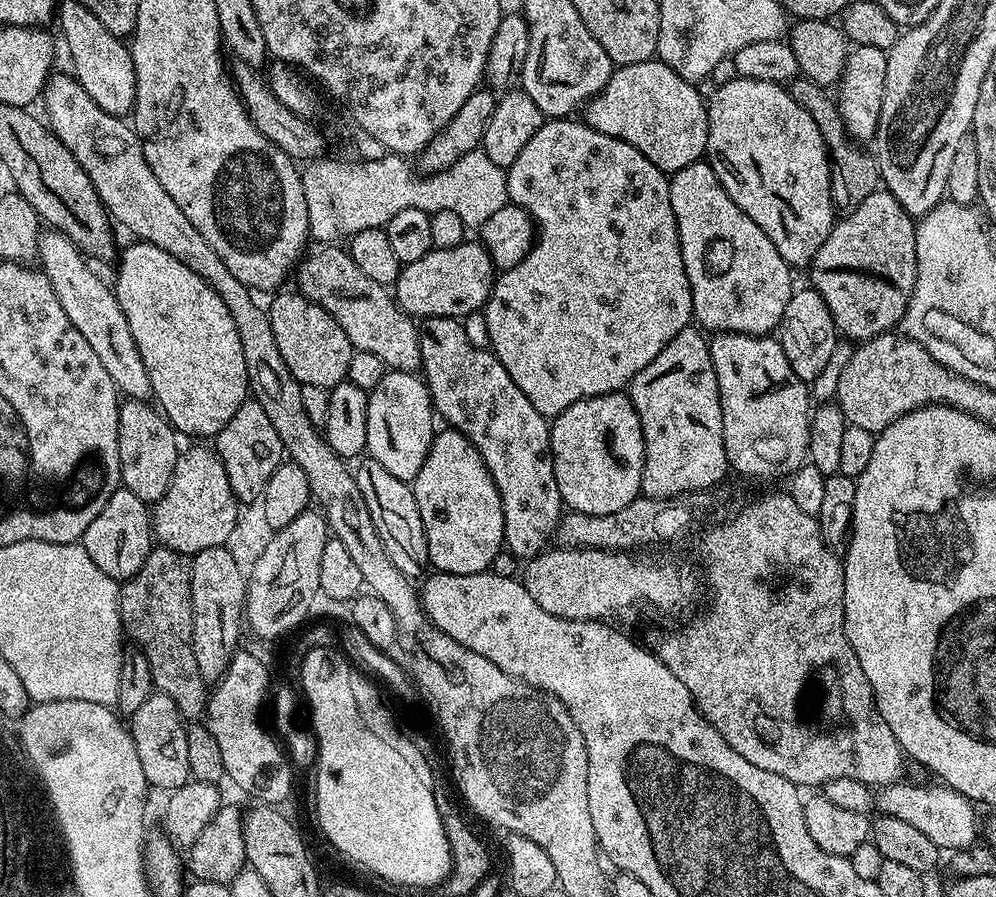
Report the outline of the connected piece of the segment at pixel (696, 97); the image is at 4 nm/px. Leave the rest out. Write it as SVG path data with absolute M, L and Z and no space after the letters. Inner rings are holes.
M659 58L619 65L602 91L588 101L583 112L584 123L594 130L602 130L602 134L610 134L610 138L622 138L622 142L630 142L634 150L646 154L646 158L650 158L650 162L654 162L654 166L658 166L658 170L665 174L697 163L708 150L708 105L705 97L693 81L682 78Z

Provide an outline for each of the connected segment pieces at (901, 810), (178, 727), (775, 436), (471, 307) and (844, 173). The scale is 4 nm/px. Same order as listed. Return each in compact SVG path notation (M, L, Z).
M904 783L883 785L877 791L874 804L881 815L899 818L902 822L917 827L944 852L960 851L971 847L977 841L980 834L980 817L978 818L974 810L975 805L960 792L945 784L934 784L934 787L928 788Z
M153 694L146 698L146 702L142 702L142 706L138 706L138 710L131 713L130 731L134 746L138 750L138 762L142 762L142 774L146 774L153 789L175 790L188 783L192 775L190 758L186 754L188 730L178 706L174 706L169 696Z
M721 332L711 337L708 349L718 378L722 406L722 438L729 469L748 476L784 476L805 463L808 454L809 385L791 369L779 339L771 335L747 336L741 332Z
M465 242L449 248L433 248L422 254L418 262L403 265L394 285L394 295L400 309L413 318L463 318L483 309L492 293L493 283L494 265L484 245Z
M797 78L791 81L790 91L794 102L798 102L798 106L802 106L802 110L806 110L806 114L810 114L810 118L814 118L824 143L828 146L832 170L833 205L844 214L862 206L862 202L866 202L866 198L870 198L870 194L877 191L878 185L881 183L880 169L876 166L873 153L871 151L863 152L860 149L863 147L849 137L840 111L837 110L836 101L825 85L813 80Z

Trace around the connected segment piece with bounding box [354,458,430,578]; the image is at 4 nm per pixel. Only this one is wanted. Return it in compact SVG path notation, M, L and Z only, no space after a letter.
M371 458L361 459L360 462L361 464L355 465L354 468L358 490L362 490L362 498L366 498L370 518L374 518L374 526L382 538L382 546L386 546L386 554L390 554L390 562L394 562L394 566L398 566L398 570L402 570L402 574L410 578L417 578L416 576L420 575L423 577L430 568L428 543L418 502L411 487L405 481L394 478L394 474L390 474L390 470L382 466L382 462Z

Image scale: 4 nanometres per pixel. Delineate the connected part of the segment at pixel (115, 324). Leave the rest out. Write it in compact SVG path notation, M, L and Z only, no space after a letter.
M41 231L36 254L39 267L50 282L62 310L66 310L66 318L70 318L74 330L78 330L82 338L90 342L90 350L98 354L98 362L102 370L110 374L117 393L147 401L152 396L150 374L146 370L146 362L142 362L142 354L138 354L134 334L130 334L130 322L126 322L126 314L122 314L122 306L118 306L118 298L109 281L107 284L88 265L91 263L84 253L60 231Z

